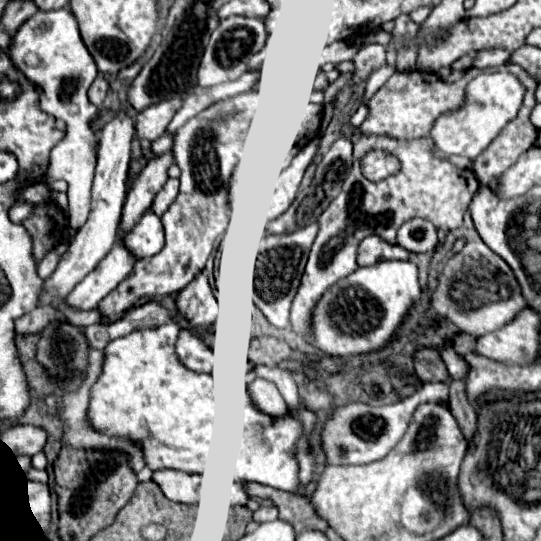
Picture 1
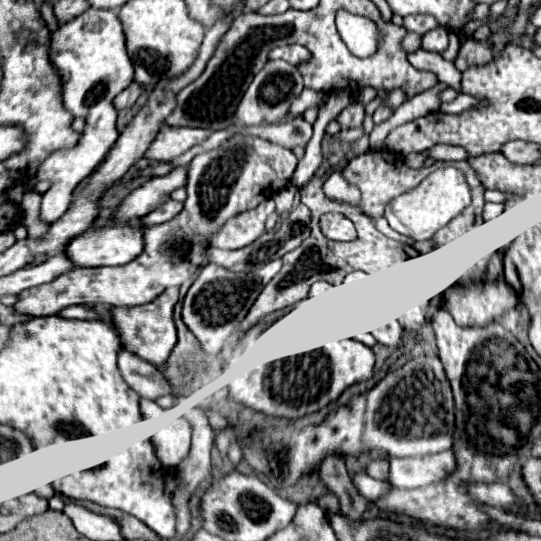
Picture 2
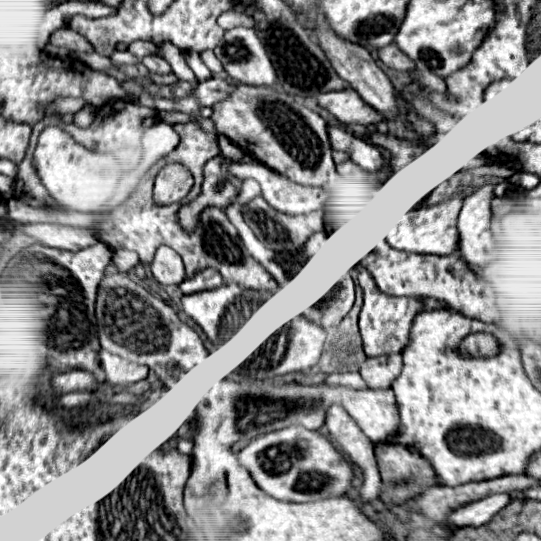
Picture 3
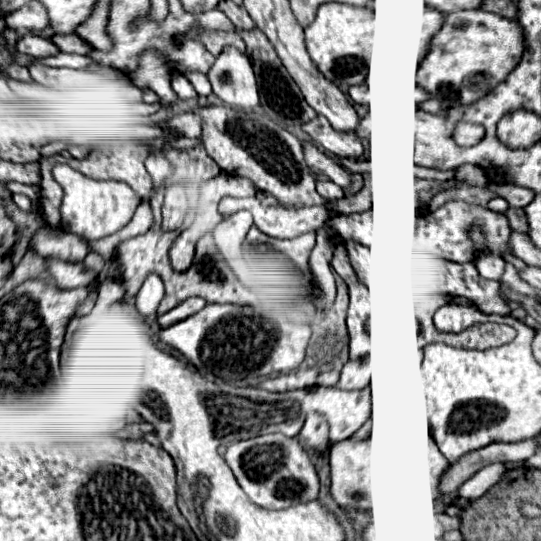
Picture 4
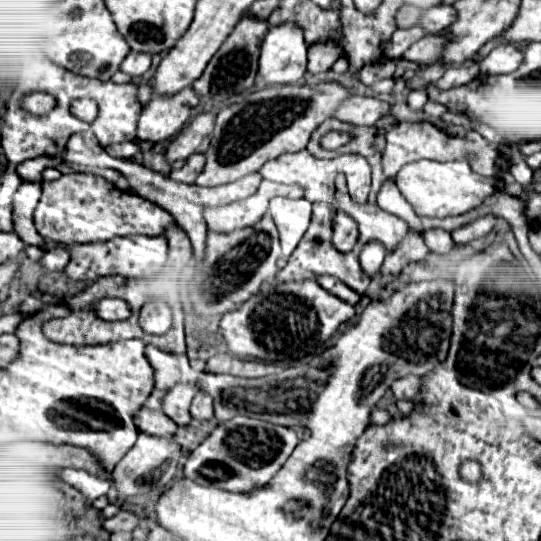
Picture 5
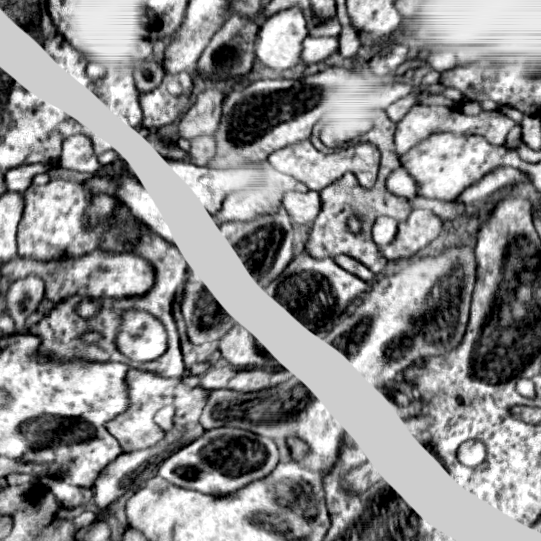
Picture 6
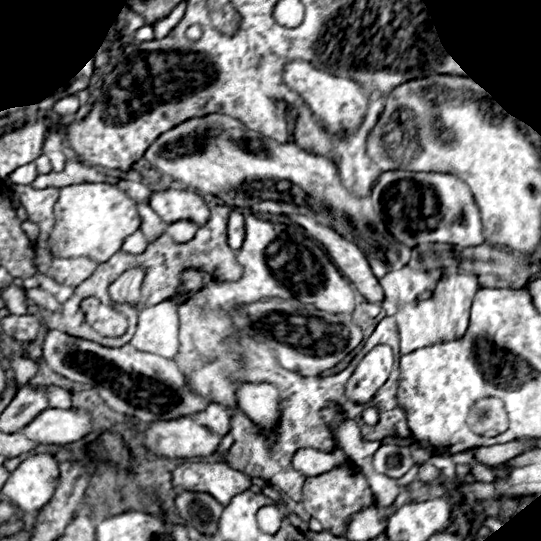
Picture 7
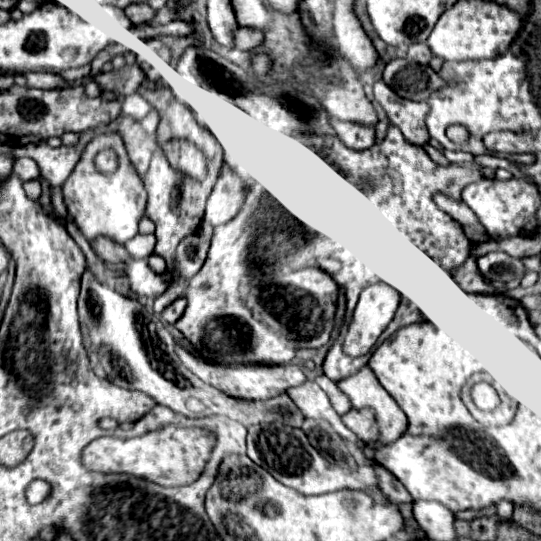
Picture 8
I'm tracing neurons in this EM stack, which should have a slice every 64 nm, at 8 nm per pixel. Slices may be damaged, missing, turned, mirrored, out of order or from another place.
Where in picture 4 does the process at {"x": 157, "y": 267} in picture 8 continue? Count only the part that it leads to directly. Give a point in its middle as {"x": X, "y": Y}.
{"x": 149, "y": 297}

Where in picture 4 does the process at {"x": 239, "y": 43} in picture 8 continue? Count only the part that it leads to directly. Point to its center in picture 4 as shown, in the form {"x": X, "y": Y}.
{"x": 200, "y": 84}

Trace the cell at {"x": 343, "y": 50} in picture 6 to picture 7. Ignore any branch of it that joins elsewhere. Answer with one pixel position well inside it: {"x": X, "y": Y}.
{"x": 25, "y": 368}

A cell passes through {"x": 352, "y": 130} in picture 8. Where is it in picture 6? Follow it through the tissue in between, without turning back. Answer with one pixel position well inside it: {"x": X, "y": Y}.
{"x": 203, "y": 148}

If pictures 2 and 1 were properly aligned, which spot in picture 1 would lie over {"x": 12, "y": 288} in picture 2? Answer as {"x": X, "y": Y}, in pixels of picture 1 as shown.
{"x": 80, "y": 306}

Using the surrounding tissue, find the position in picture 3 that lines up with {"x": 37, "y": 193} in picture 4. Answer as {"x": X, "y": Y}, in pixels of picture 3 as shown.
{"x": 18, "y": 168}

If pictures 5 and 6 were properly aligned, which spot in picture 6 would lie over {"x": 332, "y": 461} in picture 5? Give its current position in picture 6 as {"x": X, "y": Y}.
{"x": 318, "y": 486}

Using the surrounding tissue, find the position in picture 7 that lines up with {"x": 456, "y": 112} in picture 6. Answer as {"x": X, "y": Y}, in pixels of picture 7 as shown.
{"x": 45, "y": 242}

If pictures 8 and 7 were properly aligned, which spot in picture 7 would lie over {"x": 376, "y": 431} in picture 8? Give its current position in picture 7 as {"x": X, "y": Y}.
{"x": 454, "y": 310}

